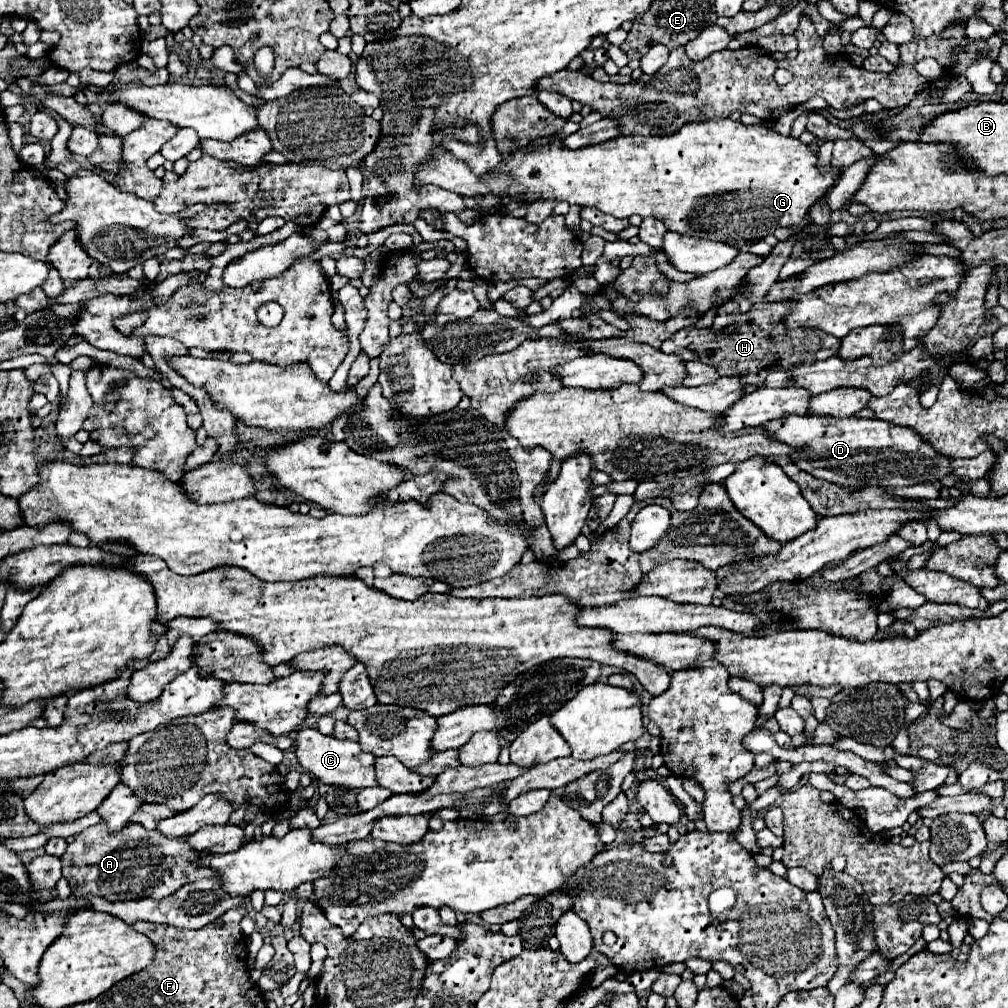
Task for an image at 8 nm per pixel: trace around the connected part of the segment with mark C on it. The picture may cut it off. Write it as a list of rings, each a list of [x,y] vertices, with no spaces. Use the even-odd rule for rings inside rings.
[[[302,728],[296,734],[296,756],[298,756],[298,762],[324,784],[348,786],[356,790],[378,786],[376,774],[374,774],[376,756],[362,752],[358,742],[338,740],[334,736],[324,736],[314,728]]]

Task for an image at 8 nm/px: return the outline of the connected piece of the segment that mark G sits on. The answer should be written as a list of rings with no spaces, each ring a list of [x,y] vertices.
[[[712,118],[712,120],[706,120],[706,122],[690,122],[690,124],[684,124],[676,134],[672,136],[620,136],[620,138],[612,138],[612,140],[606,140],[602,144],[596,144],[596,146],[588,146],[588,148],[582,148],[582,150],[568,150],[564,148],[562,144],[554,144],[554,146],[542,146],[542,148],[536,148],[536,150],[526,150],[526,148],[520,148],[520,150],[514,150],[512,152],[512,160],[510,162],[500,162],[498,164],[500,168],[500,176],[496,180],[490,180],[488,174],[484,176],[476,176],[470,172],[470,168],[462,162],[462,160],[456,160],[452,158],[448,152],[444,152],[440,146],[434,150],[434,160],[428,164],[428,166],[420,166],[418,172],[416,172],[416,182],[418,184],[436,184],[440,188],[446,188],[446,190],[452,190],[456,194],[462,194],[462,196],[478,196],[478,194],[496,194],[496,196],[512,196],[512,198],[518,198],[524,194],[524,200],[528,202],[534,202],[538,198],[556,198],[556,200],[566,200],[570,204],[580,204],[580,206],[594,206],[614,218],[630,218],[632,214],[638,214],[642,218],[658,218],[666,224],[668,230],[672,232],[680,232],[680,234],[688,234],[688,236],[700,236],[700,238],[710,238],[710,240],[720,240],[720,242],[730,242],[732,246],[744,246],[744,244],[752,244],[752,242],[758,242],[762,240],[766,234],[774,232],[776,228],[780,226],[788,226],[788,228],[794,228],[798,226],[806,212],[822,198],[830,192],[830,188],[834,186],[834,182],[838,182],[840,178],[840,168],[832,168],[830,172],[822,172],[818,168],[818,154],[804,142],[800,142],[798,138],[792,138],[792,136],[782,136],[778,134],[776,130],[772,128],[764,128],[764,126],[744,126],[742,122],[734,122],[730,118]]]

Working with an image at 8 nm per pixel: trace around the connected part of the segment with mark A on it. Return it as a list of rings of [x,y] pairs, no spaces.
[[[96,824],[80,832],[76,840],[68,844],[62,856],[62,874],[74,896],[98,894],[110,898],[110,902],[140,898],[160,900],[174,894],[184,884],[218,876],[218,870],[202,866],[200,858],[206,854],[198,854],[190,848],[186,838],[188,836],[166,838],[164,834],[158,834],[156,830],[150,832],[140,824],[128,824],[120,832],[110,834],[106,824]]]

